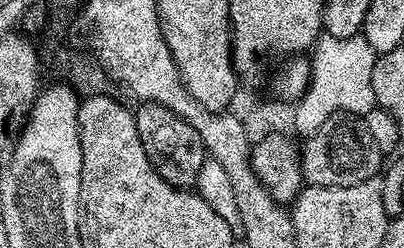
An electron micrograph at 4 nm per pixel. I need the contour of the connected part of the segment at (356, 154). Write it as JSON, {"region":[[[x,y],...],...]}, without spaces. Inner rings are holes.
{"region":[[[340,115],[331,117],[319,130],[308,137],[300,149],[301,175],[306,185],[314,188],[338,188],[355,186],[364,180],[374,179],[382,171],[383,154],[368,139],[360,127],[348,124]]]}

